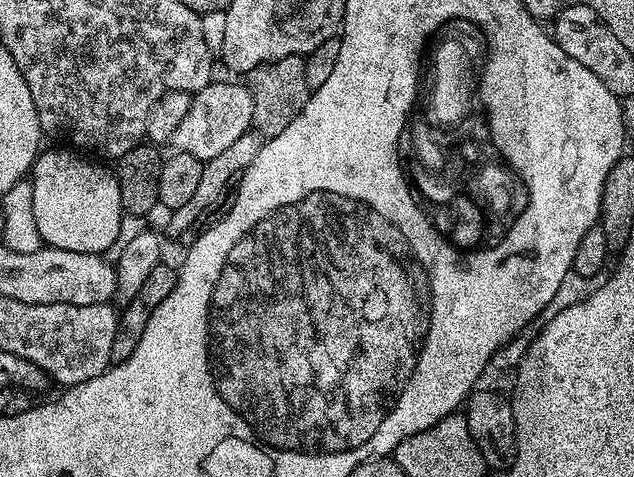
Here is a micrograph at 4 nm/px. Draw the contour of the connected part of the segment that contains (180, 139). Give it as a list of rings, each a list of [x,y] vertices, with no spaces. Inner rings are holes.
[[[210,82],[206,88],[193,96],[191,106],[187,110],[187,118],[175,130],[172,143],[182,152],[190,152],[202,162],[215,158],[222,150],[227,150],[239,134],[250,131],[253,122],[253,95],[244,83],[217,84]]]

